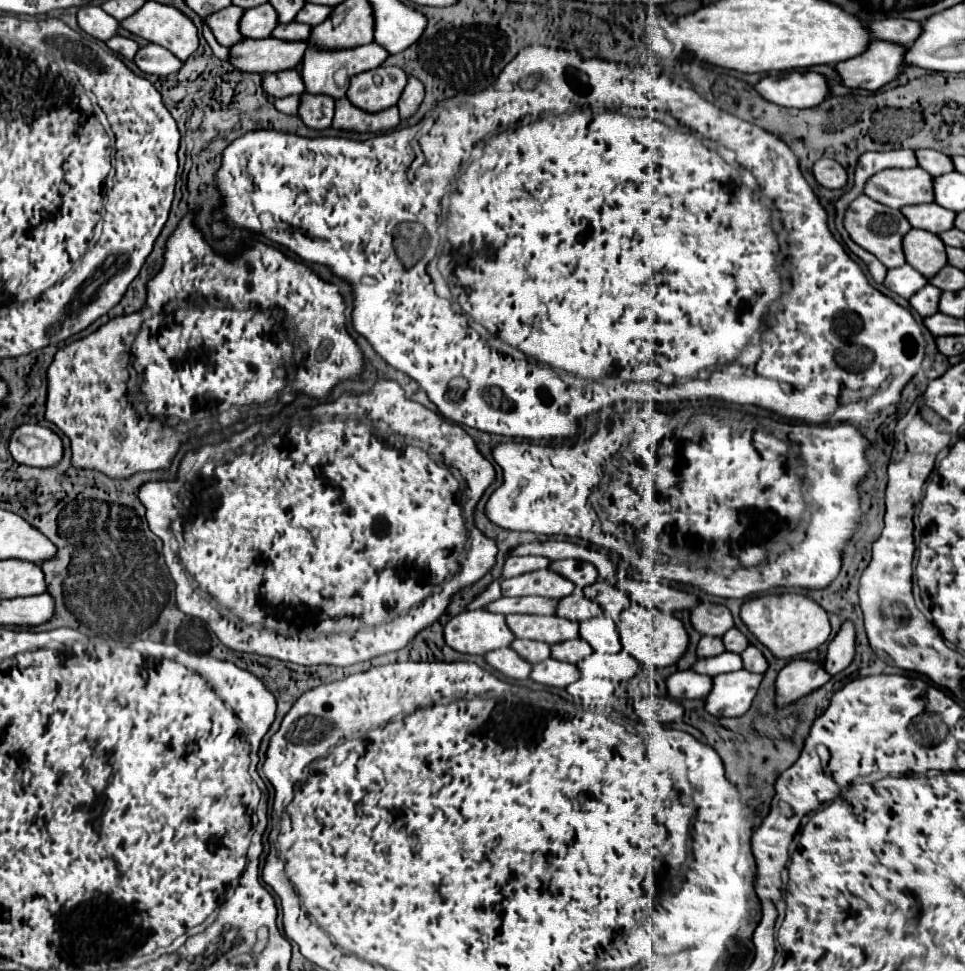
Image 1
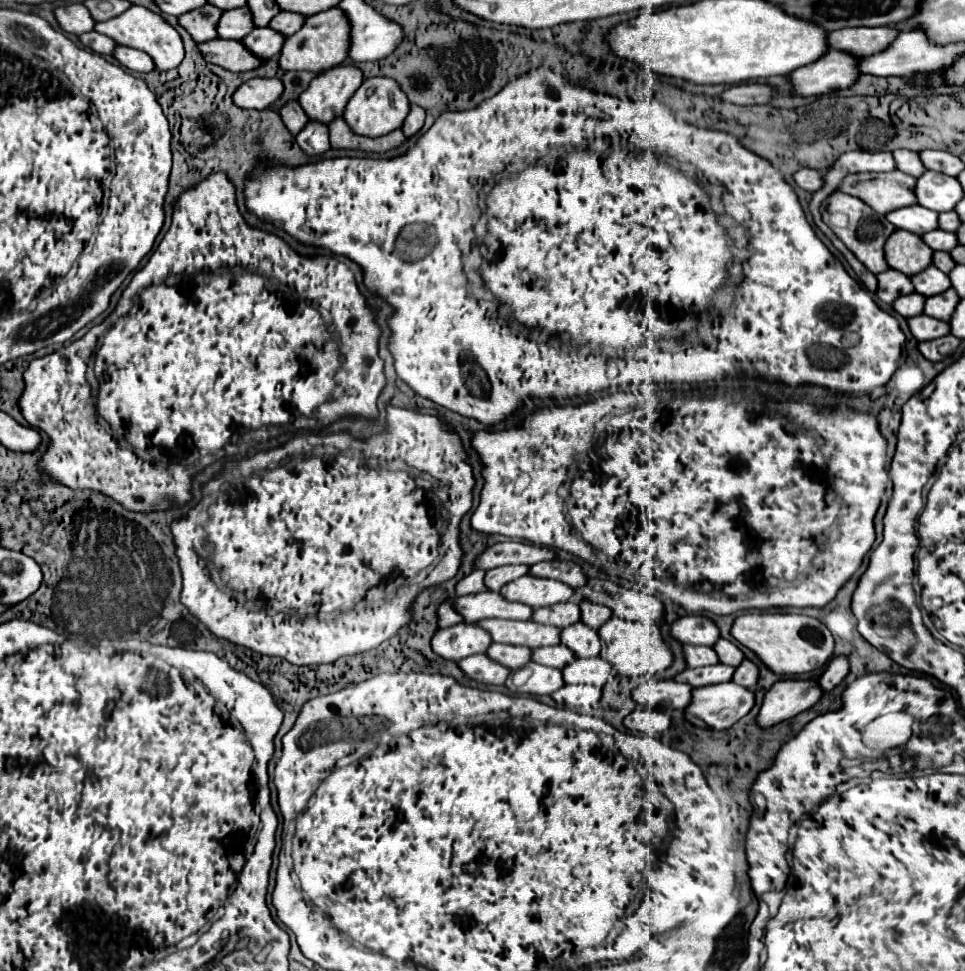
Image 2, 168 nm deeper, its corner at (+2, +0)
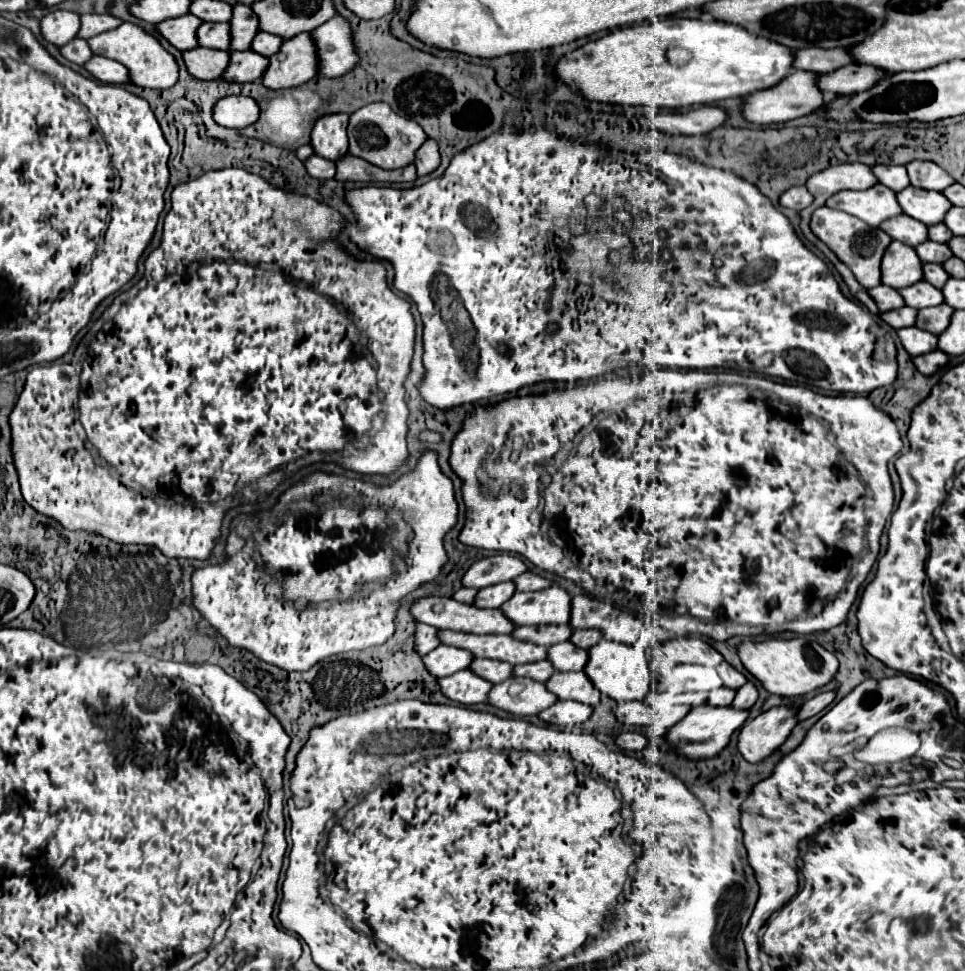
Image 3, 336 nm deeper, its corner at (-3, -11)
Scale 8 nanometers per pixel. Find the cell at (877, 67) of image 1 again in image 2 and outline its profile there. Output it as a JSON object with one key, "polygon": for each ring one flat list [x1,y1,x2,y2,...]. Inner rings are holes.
{"polygon":[[830,49,824,57,820,57,820,61,804,65,788,75,790,95,814,97,828,91,848,89,860,75,856,63,858,57]]}

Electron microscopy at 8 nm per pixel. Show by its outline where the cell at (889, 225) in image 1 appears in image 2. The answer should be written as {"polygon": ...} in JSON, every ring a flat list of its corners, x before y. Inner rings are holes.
{"polygon":[[832,193,826,201,824,201,824,209,822,209,822,219,824,223,836,233,836,237,852,251,856,253,856,259,860,263,864,263,868,267,868,271,872,273,882,273,888,269,888,263,884,259,884,243,890,237,890,233,896,229,890,221,886,221,884,215,874,213,874,209,870,209,864,201,846,195,846,193]]}

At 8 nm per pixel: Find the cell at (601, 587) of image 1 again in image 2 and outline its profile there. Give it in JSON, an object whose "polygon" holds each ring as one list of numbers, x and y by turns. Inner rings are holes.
{"polygon":[[580,601,580,621,592,629,598,629,600,625,604,625,608,619,612,617,612,613,608,611,608,607,604,605,594,605,590,601]]}

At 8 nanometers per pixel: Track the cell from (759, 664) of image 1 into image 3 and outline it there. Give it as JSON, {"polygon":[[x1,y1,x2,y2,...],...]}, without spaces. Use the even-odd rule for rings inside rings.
{"polygon":[[745,682,739,690,737,690,737,696,733,700,733,706,737,708,751,708,755,702,757,702,759,694,757,694,757,688,753,682]]}

